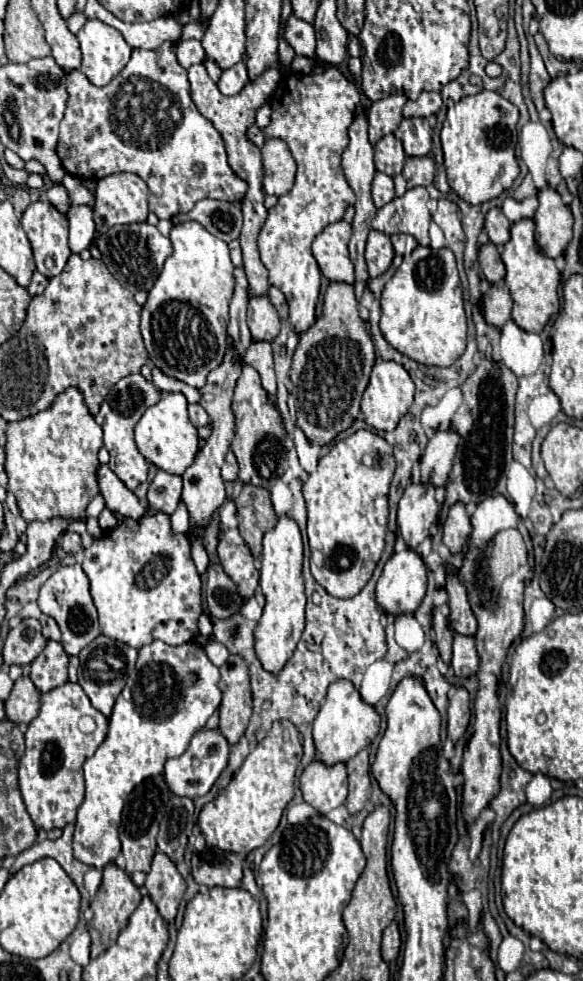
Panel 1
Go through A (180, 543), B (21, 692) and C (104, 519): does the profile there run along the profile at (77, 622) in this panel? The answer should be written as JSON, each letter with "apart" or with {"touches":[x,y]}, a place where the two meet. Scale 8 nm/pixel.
{"A":{"touches":[91,597]},"B":"apart","C":"apart"}

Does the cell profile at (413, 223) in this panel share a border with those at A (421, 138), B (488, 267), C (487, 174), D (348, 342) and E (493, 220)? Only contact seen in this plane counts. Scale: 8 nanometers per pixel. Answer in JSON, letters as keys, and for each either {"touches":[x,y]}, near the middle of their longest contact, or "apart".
{"A":"apart","B":"apart","C":"apart","D":"apart","E":"apart"}

